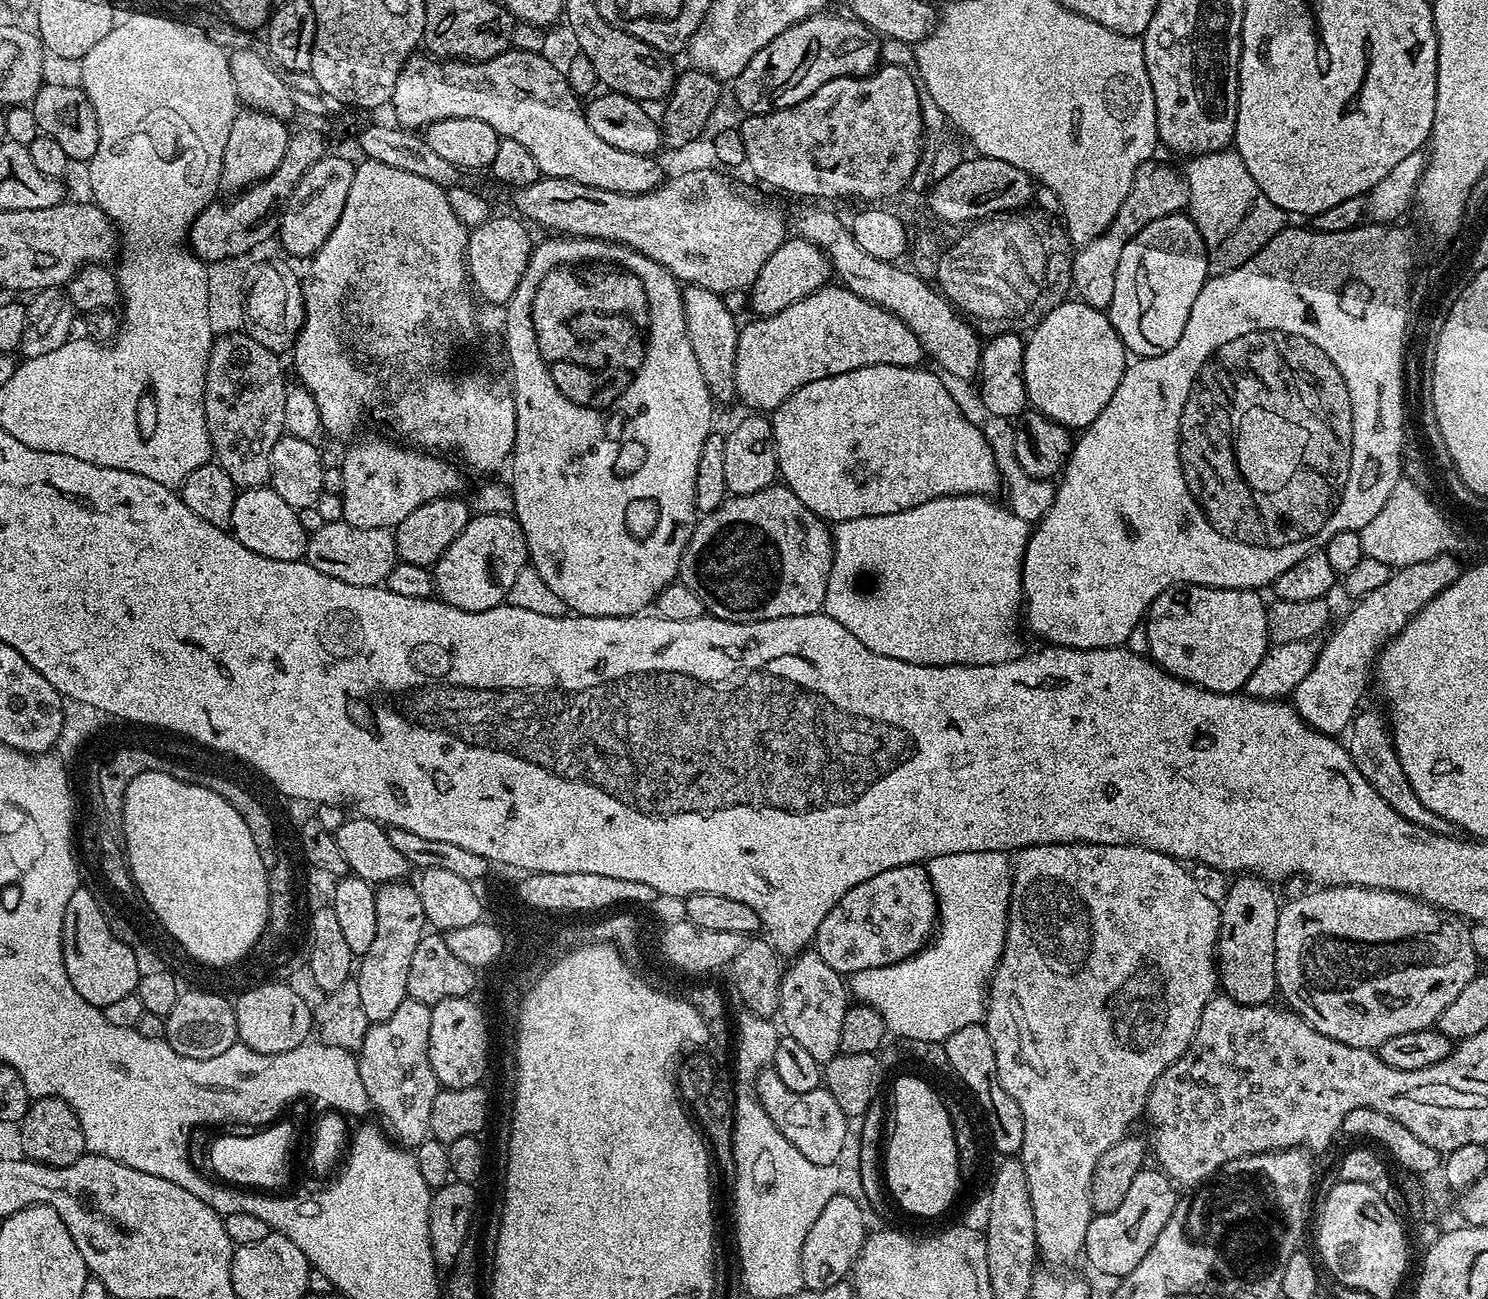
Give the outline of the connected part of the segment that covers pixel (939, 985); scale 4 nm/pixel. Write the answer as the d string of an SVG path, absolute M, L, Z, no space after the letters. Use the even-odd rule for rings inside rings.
M1003 852L942 854L927 861L928 877L934 886L938 927L930 943L915 956L890 966L853 972L850 984L860 988L859 1003L869 1004L884 1020L885 1029L896 1038L920 1038L943 1042L962 1026L981 1023L986 1007L986 989L992 971L1000 962L1008 925L1008 901L1012 898L1012 864Z

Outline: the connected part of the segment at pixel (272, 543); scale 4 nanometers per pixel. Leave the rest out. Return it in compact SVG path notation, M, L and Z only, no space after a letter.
M270 486L262 488L245 488L237 491L234 502L234 514L230 529L237 542L246 546L246 550L254 550L254 554L262 554L266 558L274 558L282 562L291 560L304 560L308 551L309 533L305 532L302 522L298 522L298 511L290 506Z

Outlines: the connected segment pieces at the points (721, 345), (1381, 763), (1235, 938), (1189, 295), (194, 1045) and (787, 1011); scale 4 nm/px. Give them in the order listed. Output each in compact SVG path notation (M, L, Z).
M688 286L682 292L684 298L684 317L686 318L686 330L690 338L690 346L694 346L694 358L698 358L698 370L702 370L702 378L708 387L708 393L713 401L737 399L736 394L736 347L740 337L737 317L732 315L728 304L723 300L721 293L711 292L705 288Z
M1365 710L1359 711L1353 717L1349 731L1349 734L1351 733L1350 742L1347 741L1346 744L1351 760L1361 771L1362 776L1374 786L1379 796L1385 798L1387 804L1397 810L1398 814L1401 814L1407 821L1414 822L1432 833L1457 837L1460 831L1456 824L1442 818L1441 815L1434 814L1432 810L1427 810L1426 806L1418 800L1418 796L1414 794L1405 771L1398 762L1396 748L1392 744L1391 731L1385 715L1381 711L1379 713L1376 710Z
M1240 874L1228 888L1228 897L1219 905L1220 933L1216 939L1218 984L1223 995L1240 1004L1266 1004L1277 995L1274 958L1274 930L1278 930L1281 905L1276 904L1269 881Z
M1187 214L1159 218L1134 237L1118 261L1113 301L1106 309L1114 330L1133 357L1166 354L1186 330L1190 306L1210 278L1208 251Z
M181 991L174 1010L166 1017L164 1039L178 1054L186 1058L218 1058L225 1050L230 1050L238 1042L236 1035L236 1009L231 999L216 992Z
M814 950L800 953L789 964L780 980L779 1013L784 1020L785 1031L801 1043L816 1061L828 1063L840 1051L842 1023L850 1007L850 999L846 994L847 983L843 975L827 966Z

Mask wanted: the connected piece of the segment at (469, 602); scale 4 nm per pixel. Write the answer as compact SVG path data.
M476 514L431 569L434 592L444 603L458 610L490 610L507 601L514 580L528 563L526 538L515 515Z

